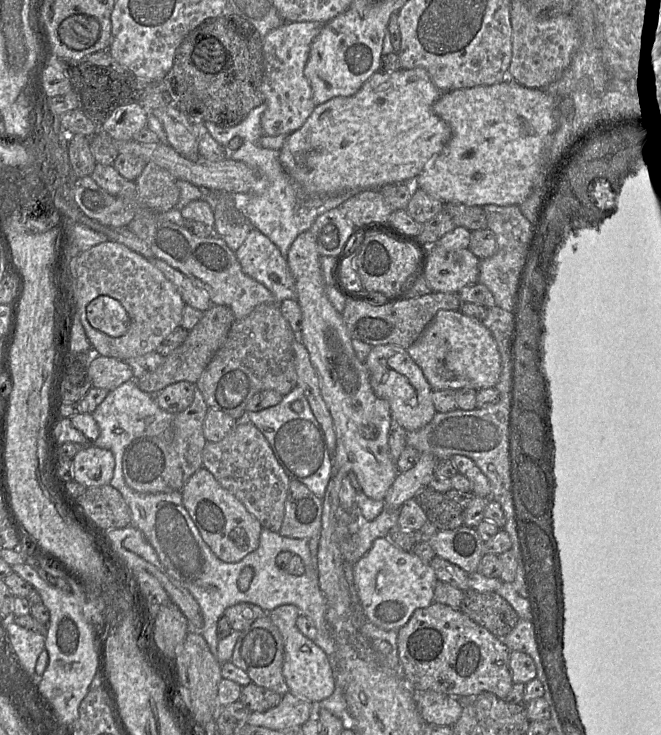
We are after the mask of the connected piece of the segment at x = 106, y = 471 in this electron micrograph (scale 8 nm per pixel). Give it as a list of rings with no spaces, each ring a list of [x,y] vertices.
[[[87,444],[72,458],[72,479],[86,488],[110,485],[114,466],[111,451]]]

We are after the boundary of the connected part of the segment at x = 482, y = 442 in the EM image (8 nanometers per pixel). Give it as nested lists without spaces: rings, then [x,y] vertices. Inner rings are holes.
[[[493,306],[487,308],[487,315],[482,323],[495,339],[501,357],[501,374],[498,383],[494,386],[498,391],[499,400],[484,408],[473,410],[457,408],[446,413],[436,412],[428,424],[418,430],[406,432],[405,442],[420,454],[431,454],[436,459],[450,459],[454,455],[466,456],[488,478],[490,499],[499,503],[503,511],[505,524],[502,529],[509,535],[511,541],[509,550],[512,551],[516,560],[516,575],[511,584],[518,595],[526,599],[522,560],[513,519],[509,460],[510,336],[513,328],[513,315],[498,306]]]

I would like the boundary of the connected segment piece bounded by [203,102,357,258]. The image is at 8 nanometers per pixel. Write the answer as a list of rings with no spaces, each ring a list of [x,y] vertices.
[[[263,102],[255,107],[247,117],[233,127],[220,127],[213,122],[203,121],[210,135],[222,146],[227,146],[234,137],[243,140],[239,149],[231,154],[230,159],[244,162],[258,174],[255,193],[248,194],[243,215],[251,229],[257,229],[266,235],[286,258],[294,240],[301,233],[308,231],[318,216],[336,207],[340,207],[346,200],[357,194],[357,190],[343,191],[337,194],[307,193],[282,167],[279,161],[279,151],[262,147],[259,144],[263,136],[261,117],[267,105]]]

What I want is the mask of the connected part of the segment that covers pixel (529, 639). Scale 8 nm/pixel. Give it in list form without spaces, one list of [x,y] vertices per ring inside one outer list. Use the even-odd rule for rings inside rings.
[[[518,619],[515,627],[504,637],[499,638],[510,651],[519,651],[529,655],[536,668],[536,679],[540,681],[543,687],[545,701],[547,704],[553,704],[550,698],[549,688],[545,681],[539,655],[534,644],[533,627],[529,620]]]

